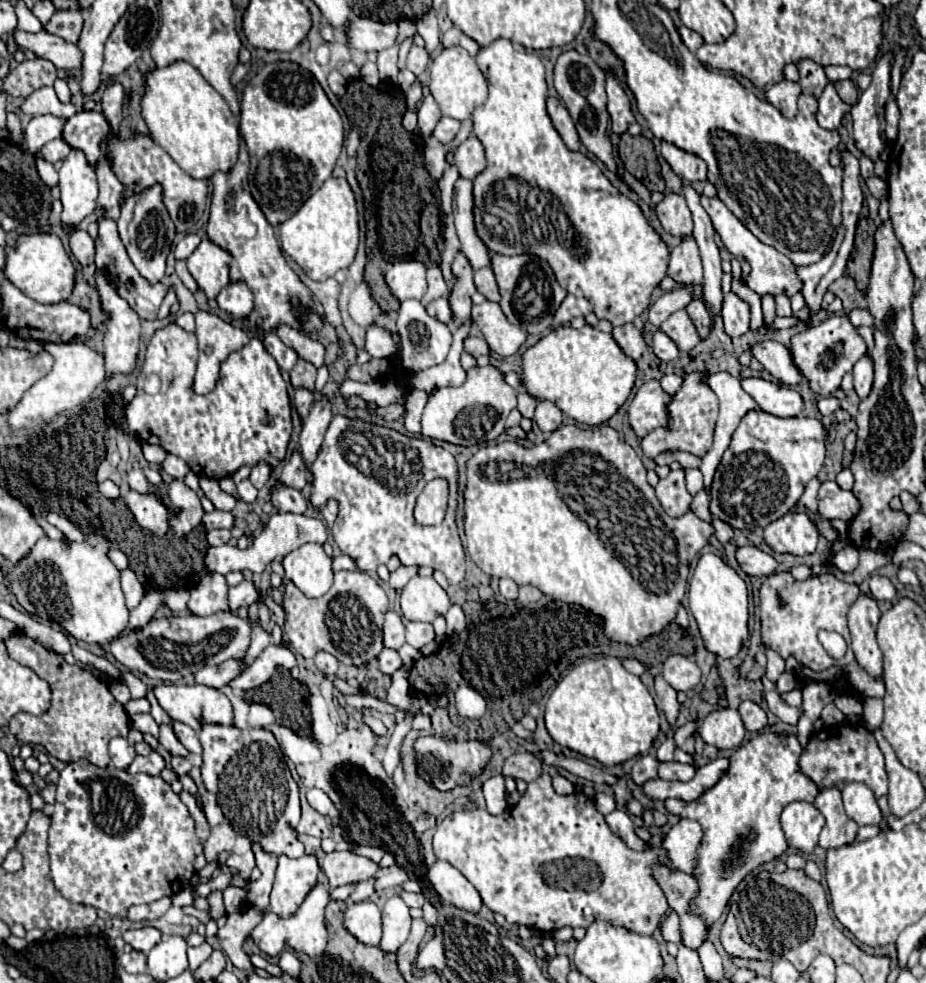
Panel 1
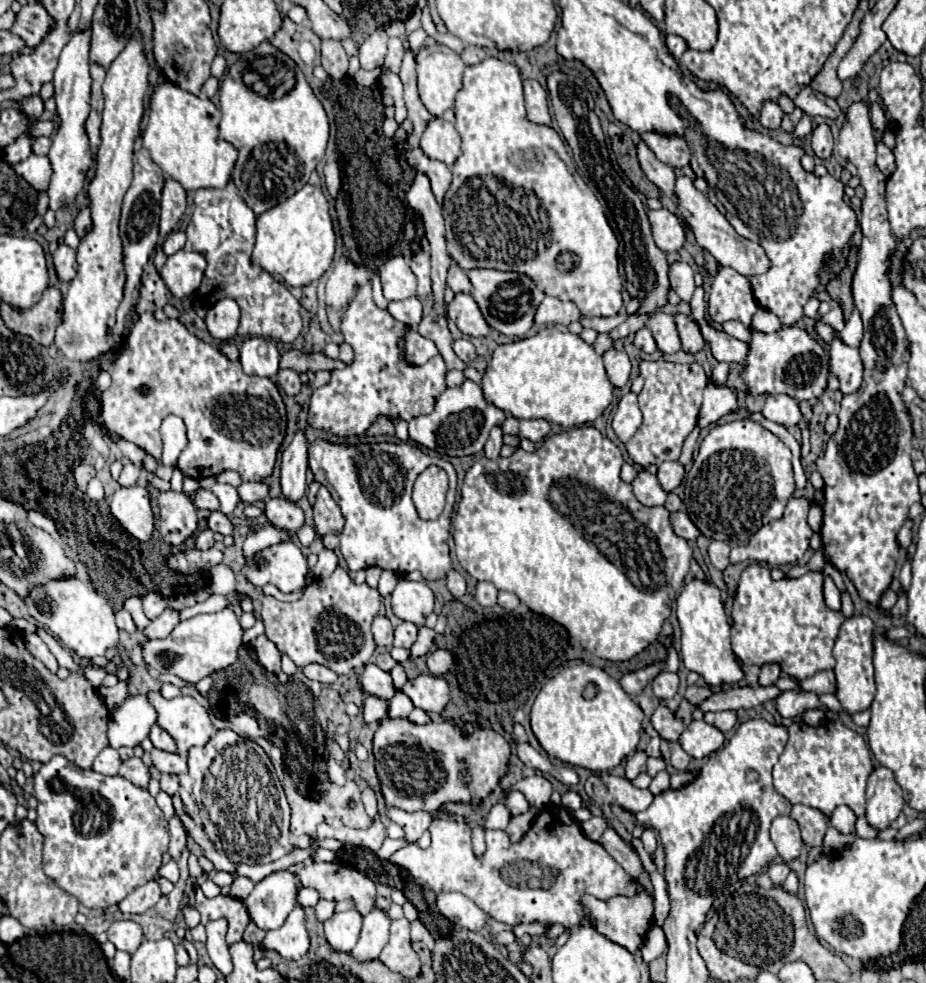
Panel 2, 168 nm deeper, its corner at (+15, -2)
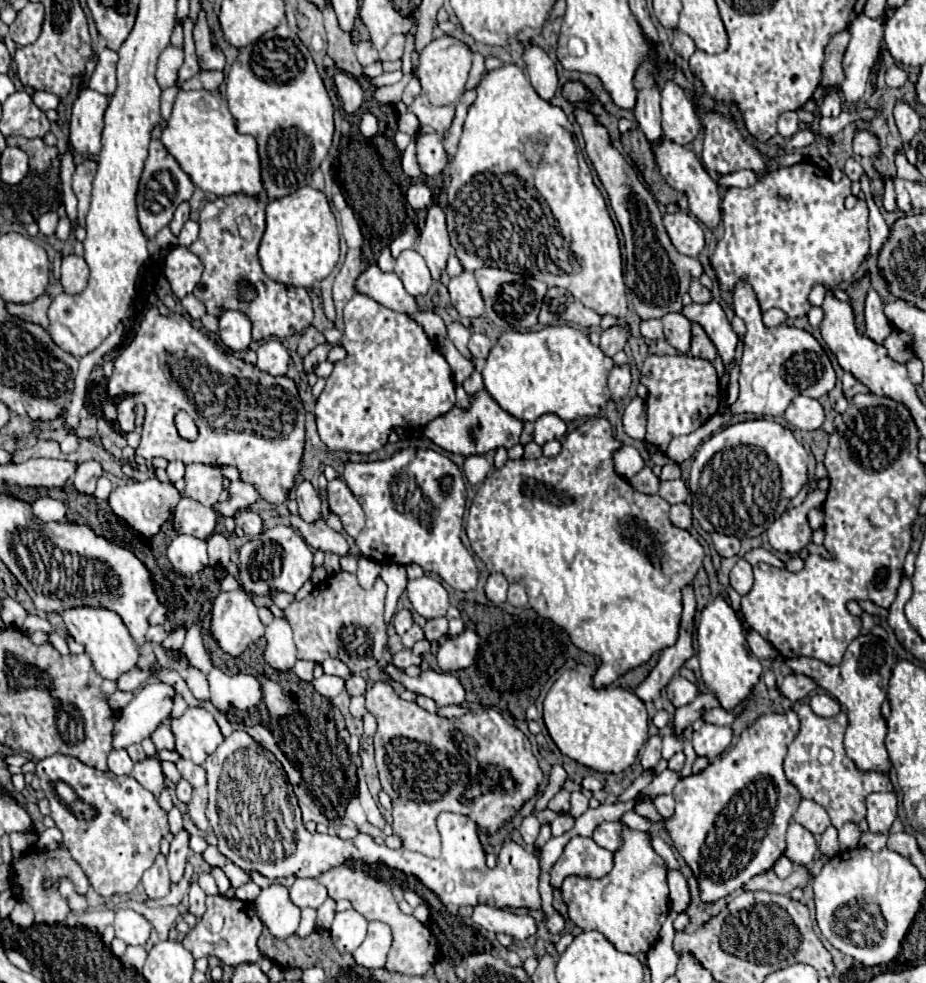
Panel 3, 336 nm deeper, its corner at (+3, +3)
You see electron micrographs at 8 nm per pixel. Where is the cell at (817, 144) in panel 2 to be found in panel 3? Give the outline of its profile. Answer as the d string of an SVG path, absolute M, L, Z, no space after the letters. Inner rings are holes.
M836 93L826 95L826 97L822 99L822 109L820 109L822 117L836 117L836 115L842 111L842 109L838 109L838 105L840 105L840 97L838 97Z

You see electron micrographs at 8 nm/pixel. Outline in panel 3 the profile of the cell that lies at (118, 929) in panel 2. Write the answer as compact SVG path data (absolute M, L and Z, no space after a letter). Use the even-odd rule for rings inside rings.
M122 909L116 913L114 929L116 929L116 937L122 939L126 945L146 945L152 925L144 915L132 909Z

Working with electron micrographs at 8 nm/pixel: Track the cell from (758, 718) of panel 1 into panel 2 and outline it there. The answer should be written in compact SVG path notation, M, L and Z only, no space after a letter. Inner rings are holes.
M732 710L706 712L706 714L704 714L704 722L716 726L720 732L728 732L728 730L732 730L734 724L736 724L736 712L732 712Z

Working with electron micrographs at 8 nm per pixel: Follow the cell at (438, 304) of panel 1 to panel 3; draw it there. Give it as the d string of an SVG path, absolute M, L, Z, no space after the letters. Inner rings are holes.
M370 265L358 279L356 279L356 291L364 293L384 307L396 311L414 315L420 311L420 305L416 297L408 295L402 281L396 273L382 273L378 265Z

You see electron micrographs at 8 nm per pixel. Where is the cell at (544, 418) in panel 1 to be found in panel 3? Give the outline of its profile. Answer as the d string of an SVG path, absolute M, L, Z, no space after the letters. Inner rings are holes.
M542 415L534 423L534 441L544 445L552 439L562 439L566 435L566 423L558 415Z

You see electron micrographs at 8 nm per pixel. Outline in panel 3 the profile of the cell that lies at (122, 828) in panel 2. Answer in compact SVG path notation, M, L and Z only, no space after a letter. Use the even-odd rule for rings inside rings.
M62 753L38 761L36 773L42 791L50 801L50 817L64 835L62 847L66 847L72 859L84 869L94 891L102 897L132 893L144 871L150 869L160 855L162 837L170 833L168 813L158 805L158 799L130 775L118 777L110 771L96 771L94 767L80 763L80 759ZM56 781L68 783L78 799L92 807L94 817L84 819L82 815L76 815L58 797L54 789Z

